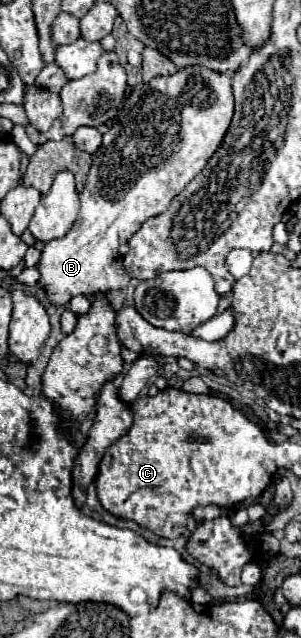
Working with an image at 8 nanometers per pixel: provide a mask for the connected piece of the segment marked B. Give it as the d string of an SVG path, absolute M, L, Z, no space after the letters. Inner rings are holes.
M189 66L189 68L185 68L185 70L179 70L179 72L173 74L173 76L155 78L153 82L149 82L149 90L147 90L147 86L143 86L143 88L145 88L145 90L133 88L133 92L131 92L129 98L125 100L123 108L119 110L117 118L113 120L113 126L111 126L109 132L103 136L101 148L93 154L93 166L91 166L91 170L89 170L85 190L81 192L81 208L79 208L79 216L77 216L75 226L73 226L63 238L57 238L57 240L53 240L53 242L47 242L45 248L43 248L43 252L41 252L41 262L37 264L37 270L41 272L41 282L47 286L47 296L49 296L49 300L51 300L53 304L57 304L57 306L67 304L73 296L79 296L79 294L85 294L85 296L89 296L89 294L99 294L99 292L105 294L105 292L113 292L113 290L123 290L123 288L127 288L131 276L123 270L123 260L119 258L117 248L119 248L121 244L125 244L125 242L141 228L141 224L143 224L145 220L149 220L149 218L153 218L153 216L159 216L159 214L163 214L163 212L169 208L171 200L173 200L177 194L181 194L181 192L185 190L185 186L207 166L209 158L217 152L217 148L221 146L221 142L223 142L223 138L225 138L225 134L227 134L227 130L229 130L229 124L231 124L231 118L233 118L233 92L231 92L231 76L229 76L229 74L213 74L213 70L205 70L203 66Z

